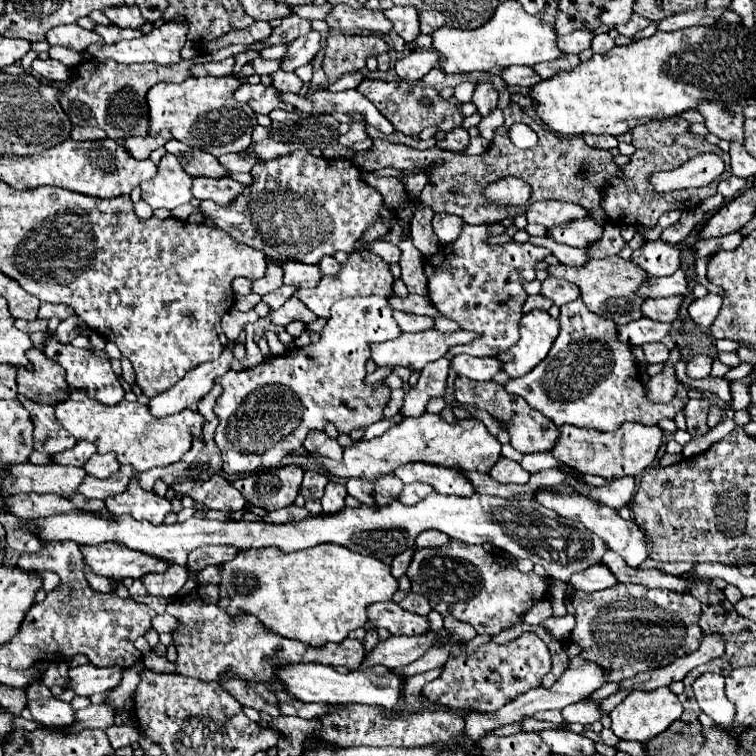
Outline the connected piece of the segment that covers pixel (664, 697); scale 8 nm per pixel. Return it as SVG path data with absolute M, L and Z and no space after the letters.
M660 687L654 691L632 691L616 709L610 711L610 719L612 719L610 729L626 741L648 741L658 733L666 731L676 719L680 719L682 711L684 709L678 697L668 687Z

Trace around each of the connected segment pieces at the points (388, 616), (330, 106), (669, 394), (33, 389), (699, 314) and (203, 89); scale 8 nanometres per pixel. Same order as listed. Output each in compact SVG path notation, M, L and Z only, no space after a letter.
M392 601L370 605L368 619L374 627L384 627L392 635L420 635L430 629L430 621L426 617L408 613Z
M358 89L340 91L340 93L316 91L310 95L298 97L296 107L300 111L312 111L312 113L362 113L364 121L374 125L382 133L394 131L392 123Z
M674 347L674 349L670 351L668 361L664 363L662 373L658 373L656 377L650 379L650 383L648 383L646 389L648 389L648 395L652 397L652 401L660 401L660 403L672 401L672 397L676 395L678 385L680 385L680 381L676 379L676 369L674 369L674 365L676 365L680 359L682 359L682 353L680 353L678 347Z
M30 349L28 359L32 363L32 369L18 367L18 391L26 399L42 401L44 397L50 397L50 405L58 405L60 401L68 399L72 387L66 383L66 371L60 363L48 359L42 351Z
M708 293L706 297L696 299L696 301L688 307L688 313L690 313L690 317L692 317L700 327L706 327L706 329L708 329L708 327L714 323L720 307L722 307L722 299L720 299L718 295Z
M194 75L182 83L160 83L148 91L150 107L150 133L160 135L162 129L170 129L172 137L212 153L214 157L226 153L242 153L252 145L252 129L256 123L256 113L250 105L238 103L234 91L242 85L242 79L228 77L200 77Z

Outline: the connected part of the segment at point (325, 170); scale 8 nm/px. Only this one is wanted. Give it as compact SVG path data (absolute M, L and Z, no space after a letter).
M294 151L290 155L272 161L260 161L252 167L250 173L254 175L256 183L246 187L246 191L232 205L220 207L214 201L202 201L200 207L204 211L204 217L212 219L220 229L224 229L236 241L262 251L270 261L320 263L324 255L334 255L338 251L354 253L356 243L376 223L384 223L386 227L390 227L390 231L384 237L378 237L378 241L388 241L398 245L402 239L406 239L404 227L396 211L384 207L382 195L362 179L362 171L350 159L324 159L324 157L312 157L308 155L308 151Z

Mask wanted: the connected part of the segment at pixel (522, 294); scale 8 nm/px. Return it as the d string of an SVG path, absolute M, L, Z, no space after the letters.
M464 225L456 243L442 245L434 257L424 261L424 275L428 277L428 299L432 305L442 315L456 321L460 329L482 335L482 339L474 341L472 345L452 349L450 353L454 355L496 355L520 341L518 327L522 311L518 309L522 309L528 297L524 283L534 281L536 265L550 255L548 249L536 247L532 243L510 241L502 245L490 245L486 239L486 225Z

